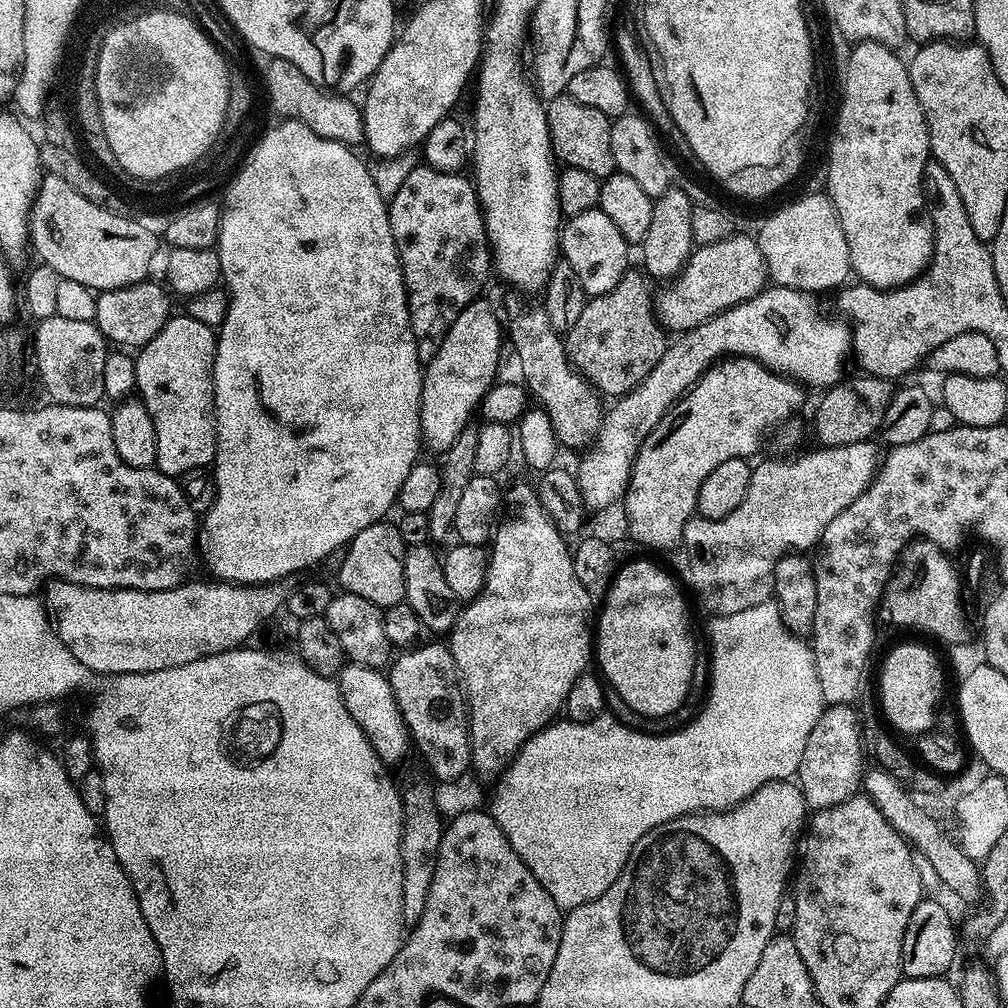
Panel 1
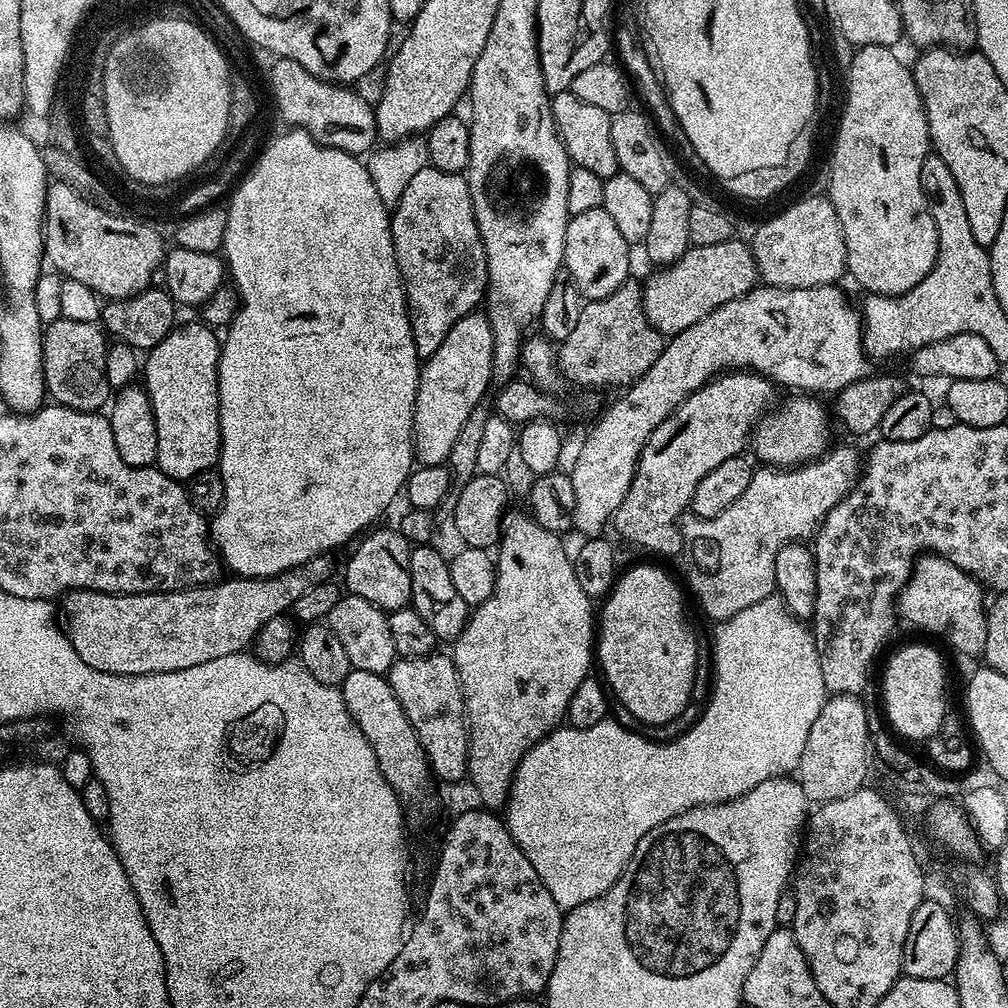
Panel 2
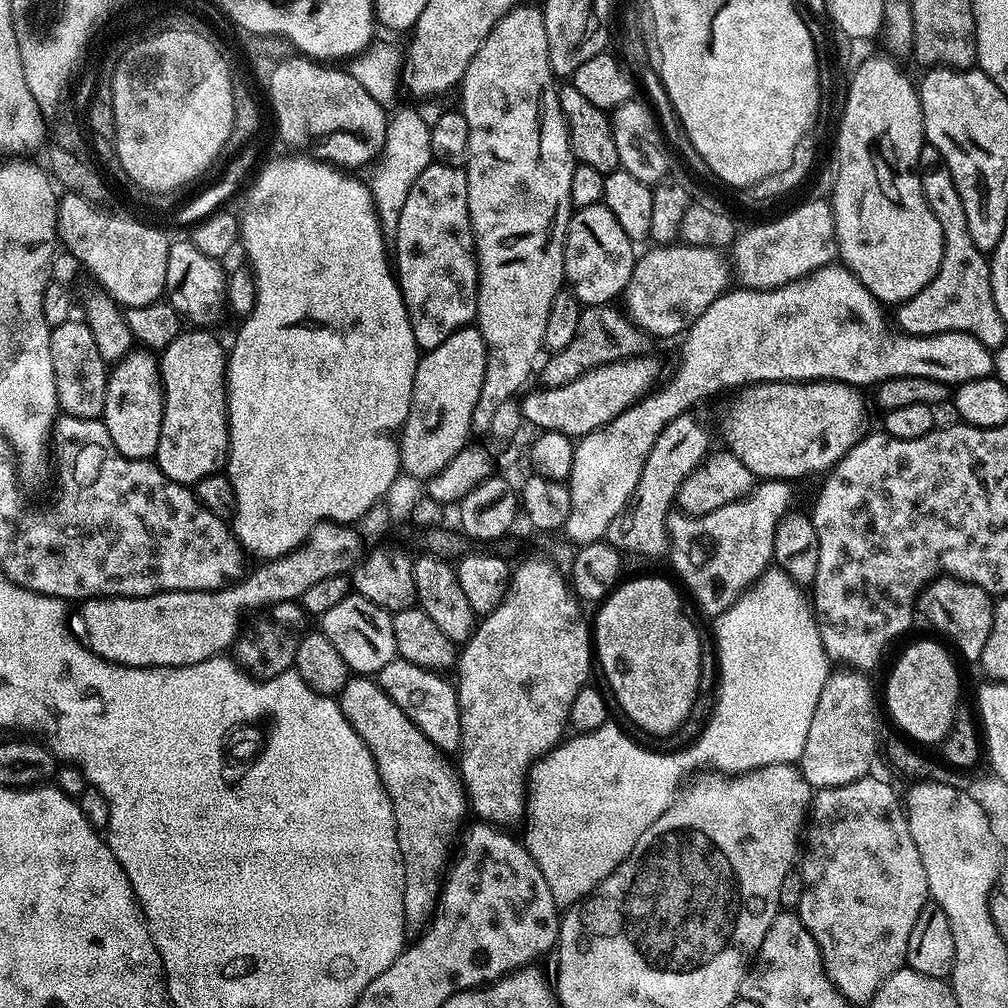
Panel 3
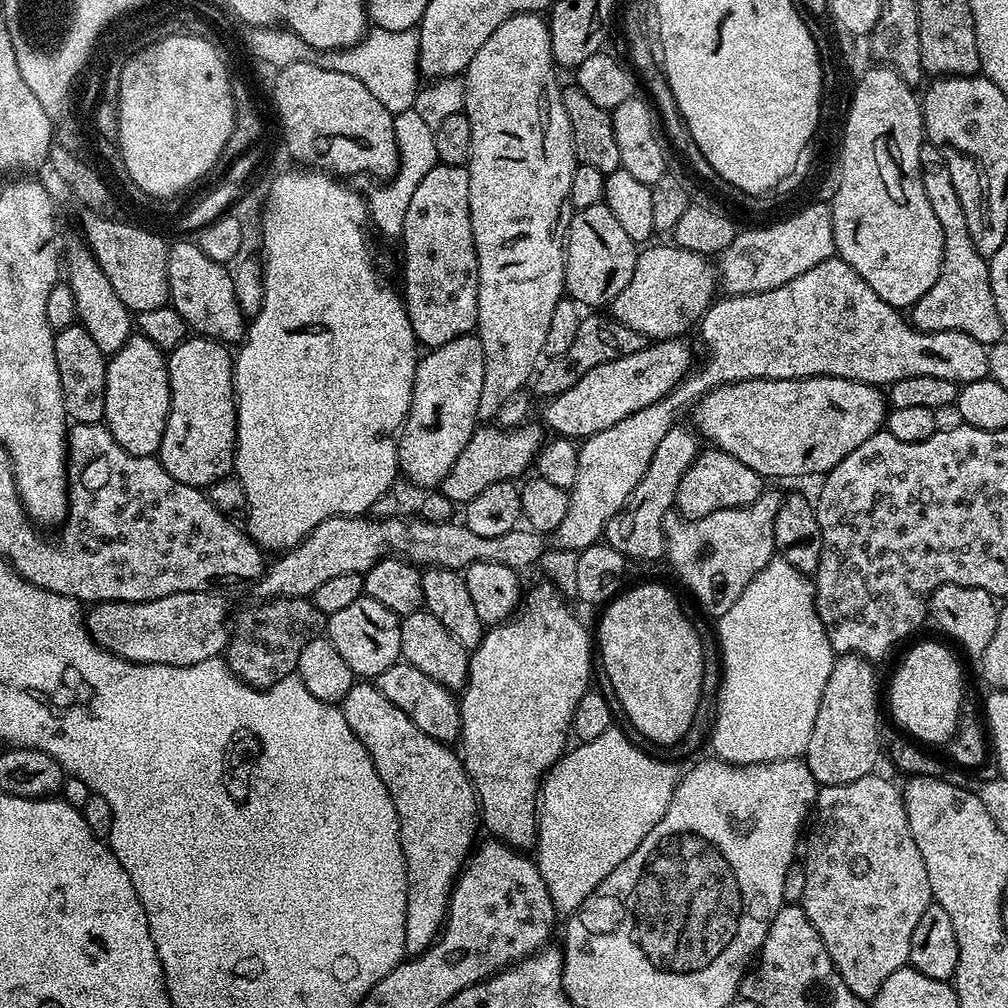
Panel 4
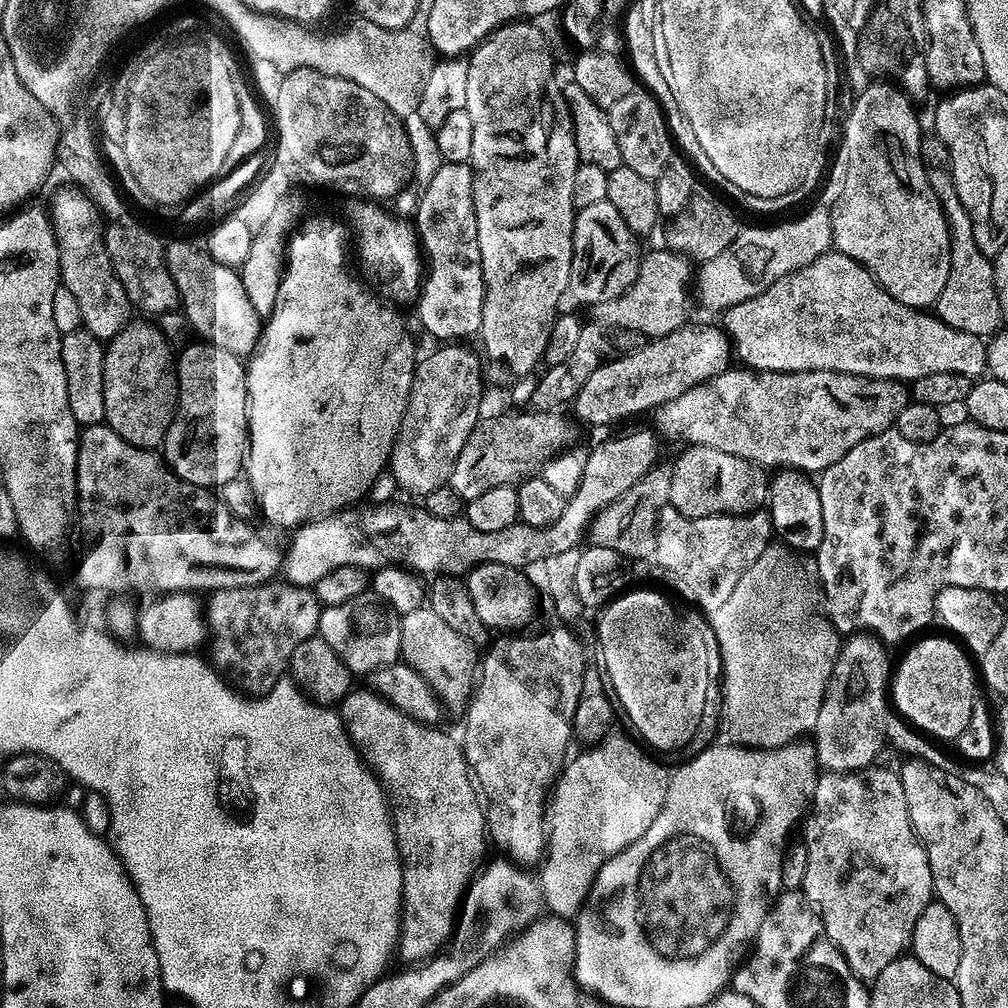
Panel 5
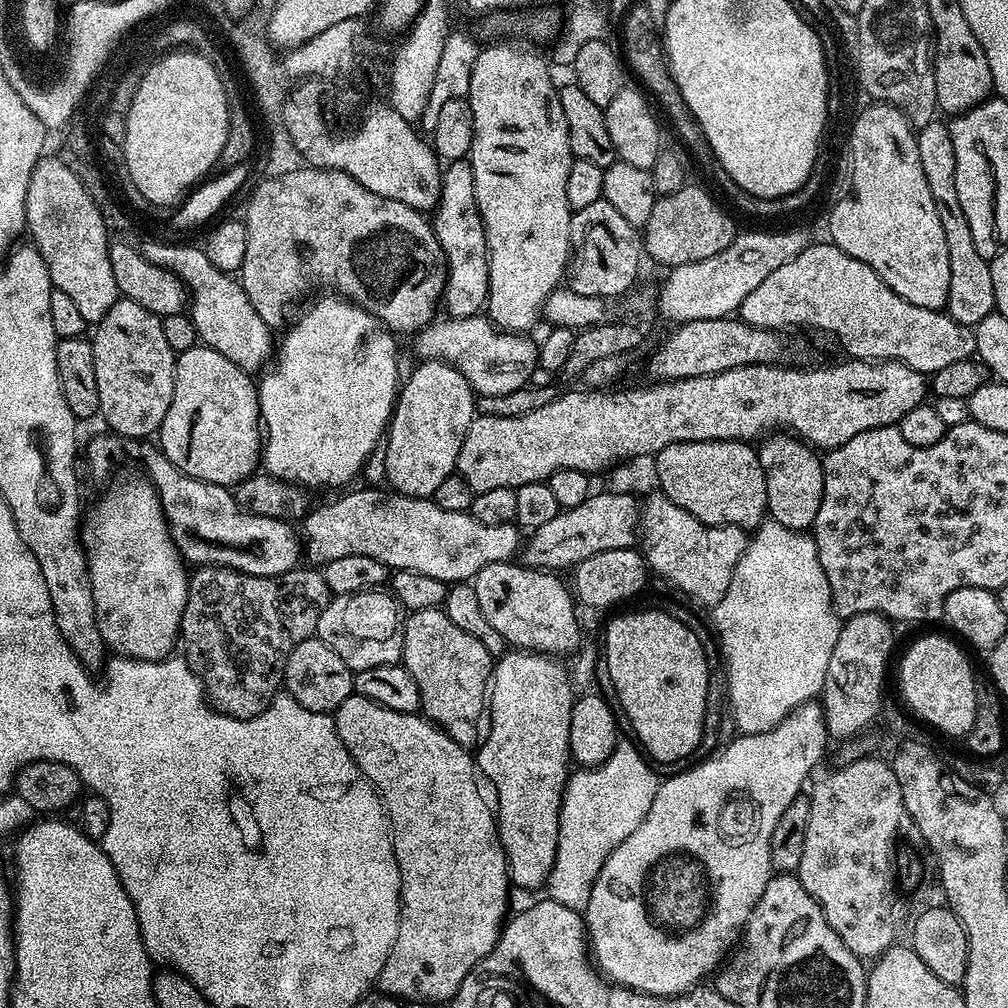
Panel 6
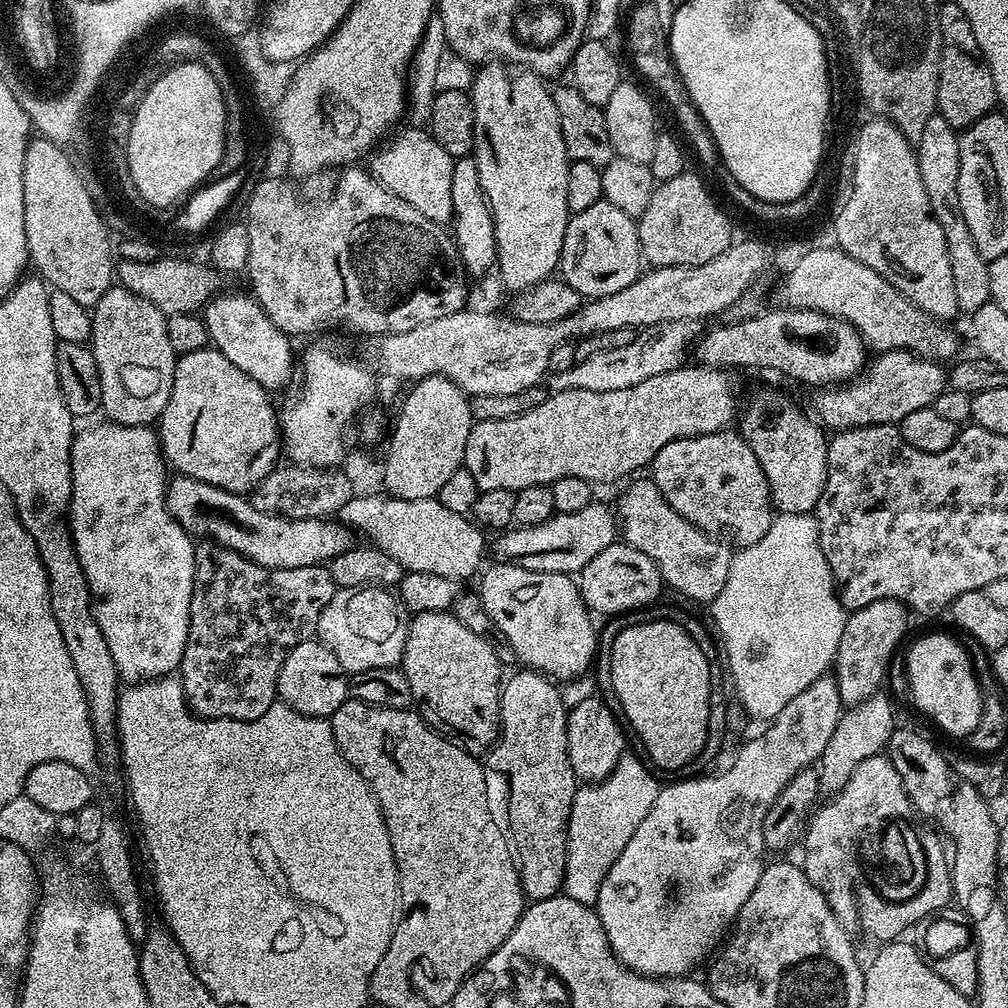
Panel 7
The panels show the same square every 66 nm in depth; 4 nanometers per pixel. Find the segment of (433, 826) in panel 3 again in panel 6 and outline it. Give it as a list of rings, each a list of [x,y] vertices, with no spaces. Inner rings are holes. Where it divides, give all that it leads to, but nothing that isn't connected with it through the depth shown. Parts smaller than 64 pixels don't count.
[[[353,694],[346,698],[346,702],[342,702],[336,707],[334,719],[338,730],[338,738],[342,738],[346,750],[352,755],[364,777],[371,780],[376,791],[380,793],[380,800],[384,803],[384,811],[388,813],[388,825],[392,828],[392,845],[400,871],[401,906],[398,938],[386,958],[386,966],[382,966],[380,971],[379,991],[383,995],[394,996],[401,1002],[425,1000],[428,1004],[441,1003],[440,1005],[443,1005],[452,999],[452,996],[458,990],[458,986],[462,986],[466,974],[471,972],[475,964],[495,950],[497,942],[500,941],[500,934],[506,923],[506,917],[509,915],[508,888],[510,889],[510,877],[508,874],[508,859],[496,829],[493,805],[490,803],[489,797],[487,800],[480,793],[481,781],[478,779],[478,769],[473,753],[469,749],[463,748],[458,742],[454,742],[443,730],[436,727],[431,720],[423,715],[382,708],[370,698],[362,698]]]

